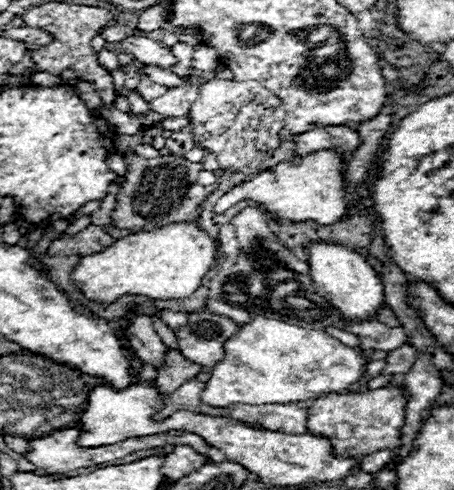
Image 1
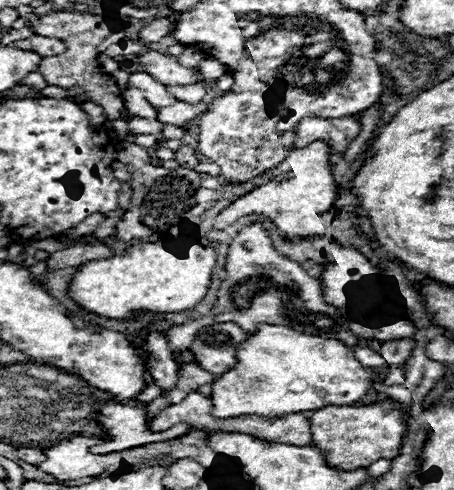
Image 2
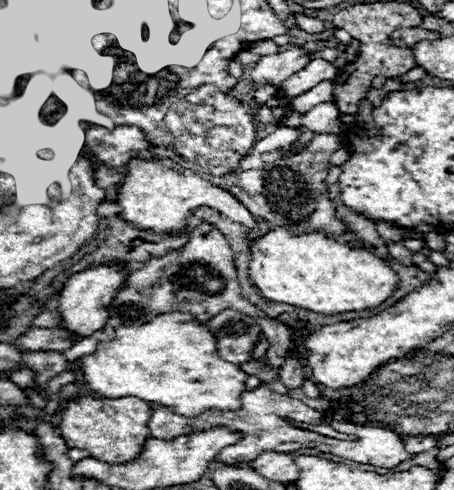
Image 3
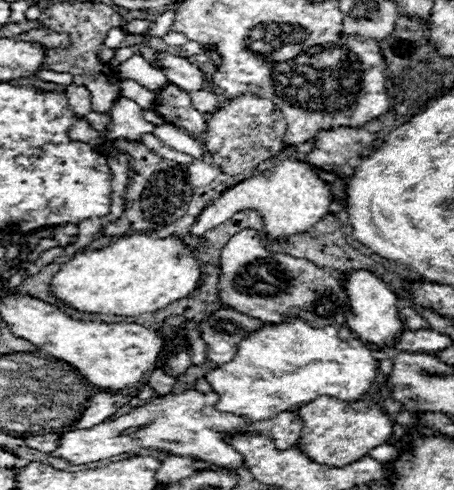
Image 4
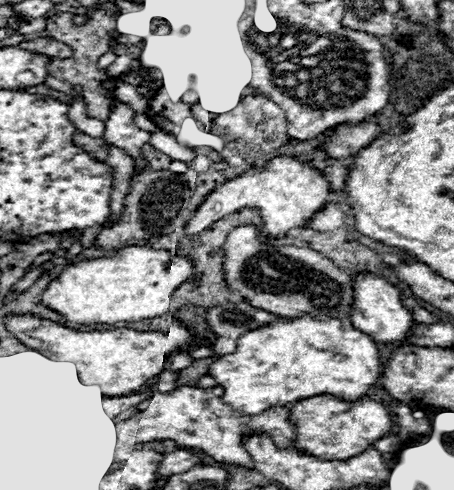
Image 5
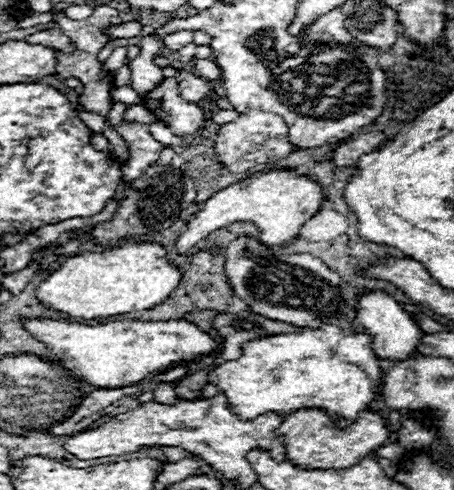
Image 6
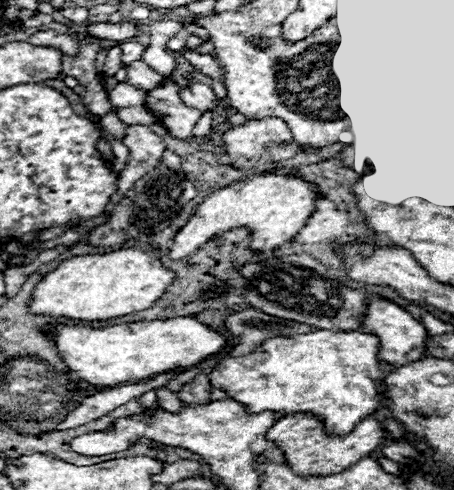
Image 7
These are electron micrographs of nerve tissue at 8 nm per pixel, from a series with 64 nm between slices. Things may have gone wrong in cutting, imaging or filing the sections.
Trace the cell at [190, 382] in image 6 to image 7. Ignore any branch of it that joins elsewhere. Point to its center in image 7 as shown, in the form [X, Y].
[199, 392]

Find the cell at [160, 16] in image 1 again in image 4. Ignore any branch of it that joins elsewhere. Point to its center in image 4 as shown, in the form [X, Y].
[137, 27]

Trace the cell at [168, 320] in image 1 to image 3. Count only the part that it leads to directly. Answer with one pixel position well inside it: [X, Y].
[199, 279]

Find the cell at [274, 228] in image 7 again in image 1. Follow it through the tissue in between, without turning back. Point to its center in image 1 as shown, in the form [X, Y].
[309, 189]

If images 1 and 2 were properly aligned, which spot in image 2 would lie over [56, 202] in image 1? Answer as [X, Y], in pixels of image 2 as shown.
[61, 212]

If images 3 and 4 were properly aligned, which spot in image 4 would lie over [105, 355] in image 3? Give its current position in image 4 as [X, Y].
[348, 355]

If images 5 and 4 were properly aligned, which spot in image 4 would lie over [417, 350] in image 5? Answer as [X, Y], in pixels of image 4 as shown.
[416, 358]

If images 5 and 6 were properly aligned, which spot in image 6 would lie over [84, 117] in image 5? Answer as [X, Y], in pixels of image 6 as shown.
[85, 109]

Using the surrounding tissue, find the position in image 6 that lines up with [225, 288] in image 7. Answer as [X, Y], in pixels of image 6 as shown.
[225, 288]

